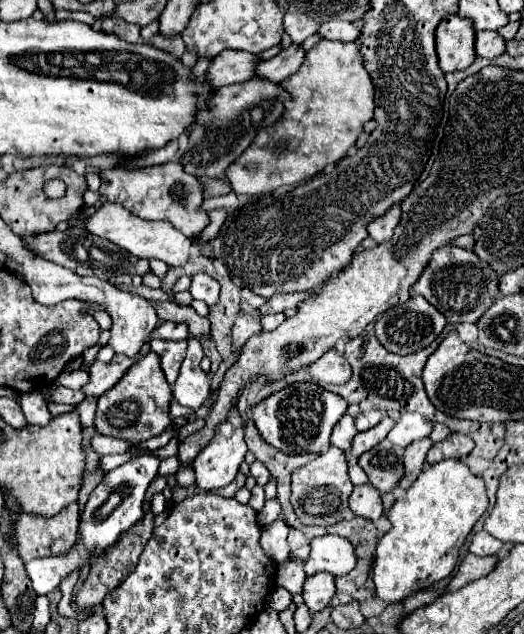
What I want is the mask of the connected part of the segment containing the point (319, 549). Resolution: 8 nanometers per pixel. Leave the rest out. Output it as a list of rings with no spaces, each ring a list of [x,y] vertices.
[[[334,534],[318,536],[312,540],[310,546],[312,550],[310,556],[306,558],[308,576],[316,572],[330,572],[334,576],[340,576],[340,574],[348,574],[356,564],[354,546],[342,536],[334,536]]]

